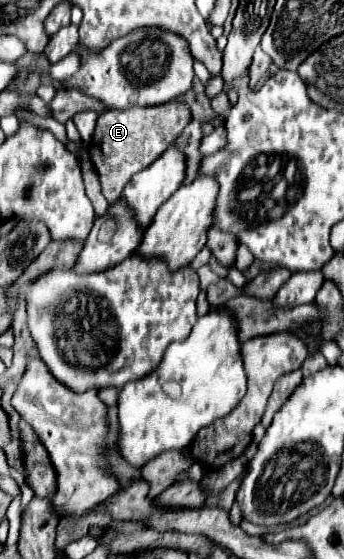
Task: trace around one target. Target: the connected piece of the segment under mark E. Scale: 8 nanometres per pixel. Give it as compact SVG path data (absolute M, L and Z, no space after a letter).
M168 101L150 107L128 107L102 113L96 121L96 131L92 135L90 157L100 175L102 195L112 205L120 199L120 193L128 179L148 167L160 153L164 153L172 139L180 135L180 131L190 123L190 109L182 101Z

